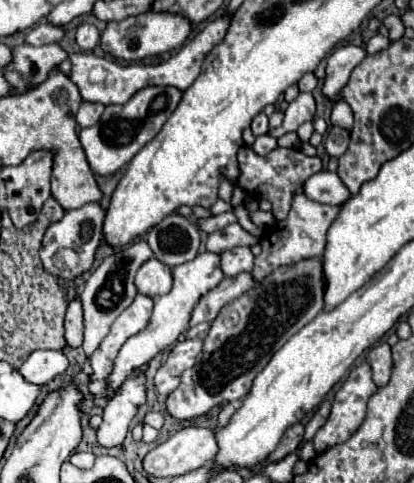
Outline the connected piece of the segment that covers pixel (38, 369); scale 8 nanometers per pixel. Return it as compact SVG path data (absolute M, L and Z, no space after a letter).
M35 350L19 368L29 384L43 386L67 370L67 358L59 350Z

